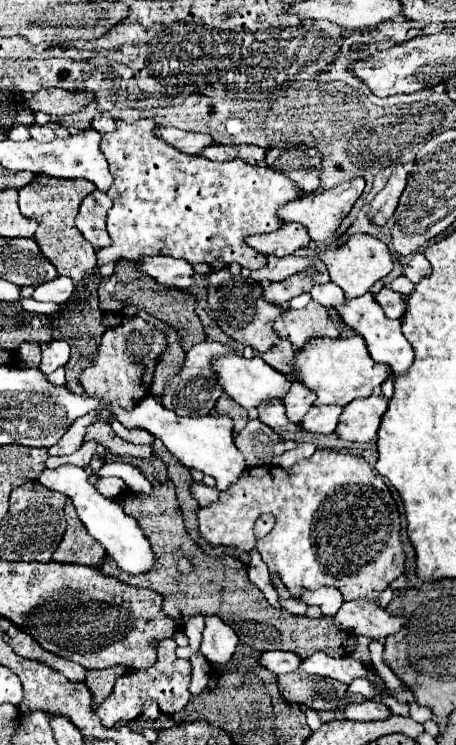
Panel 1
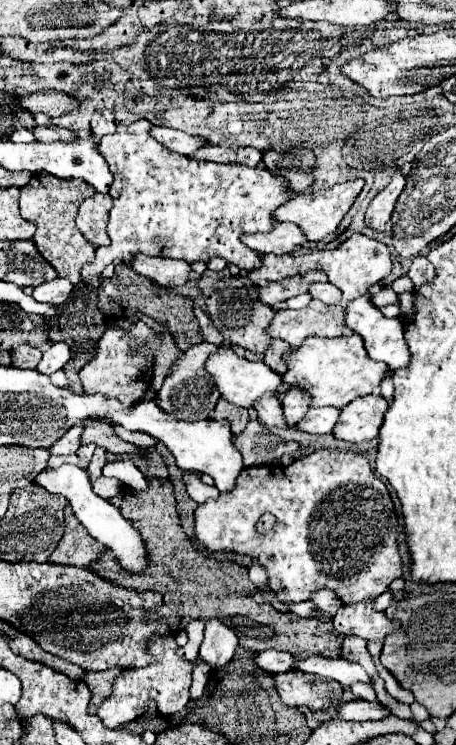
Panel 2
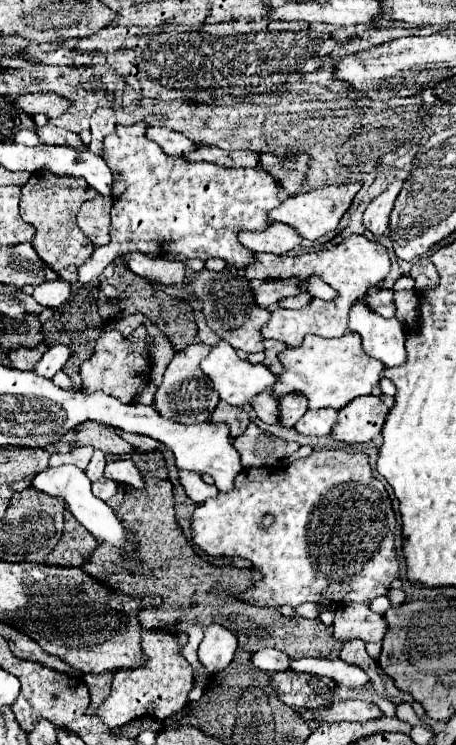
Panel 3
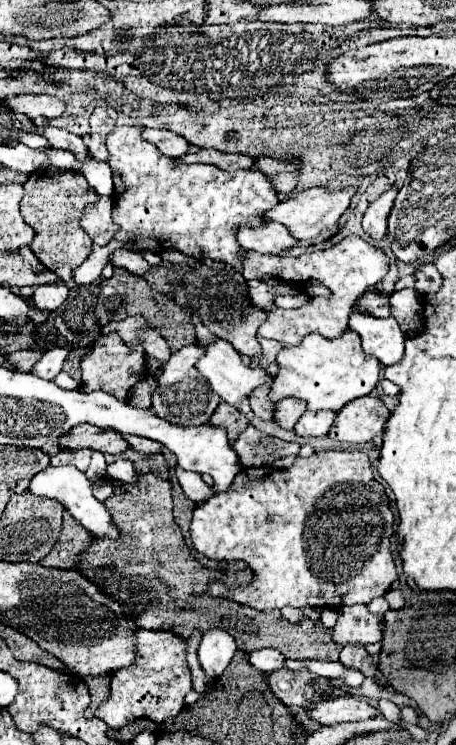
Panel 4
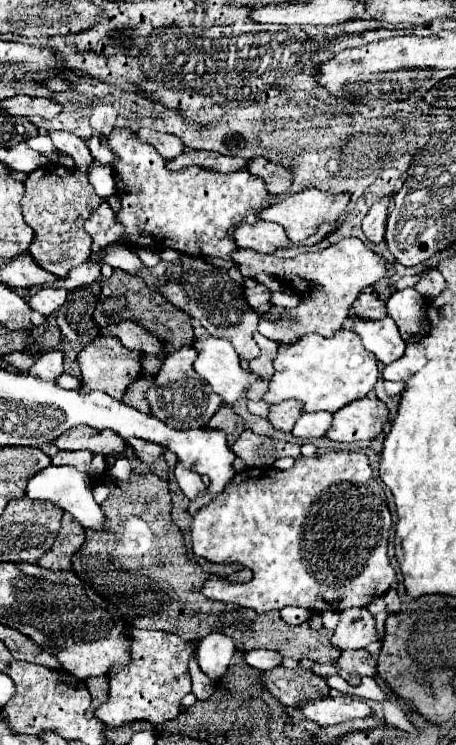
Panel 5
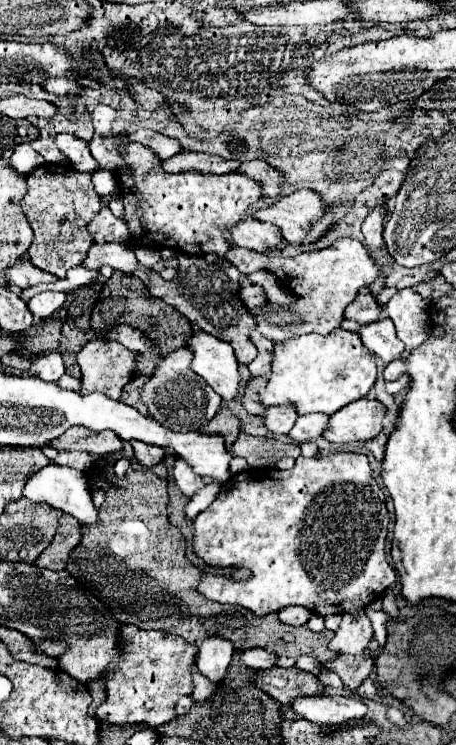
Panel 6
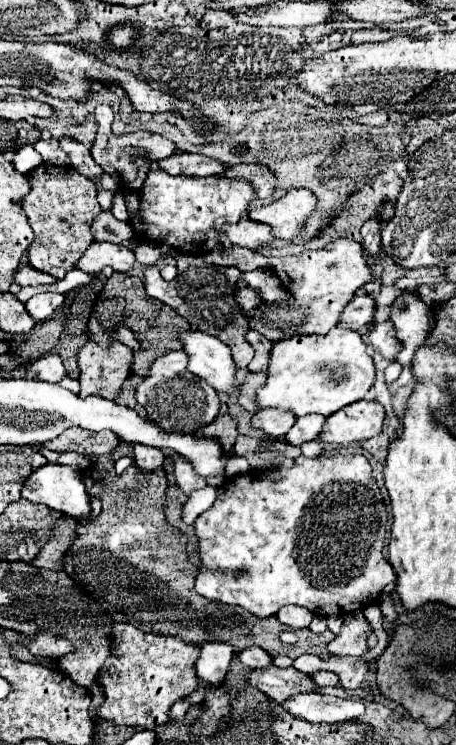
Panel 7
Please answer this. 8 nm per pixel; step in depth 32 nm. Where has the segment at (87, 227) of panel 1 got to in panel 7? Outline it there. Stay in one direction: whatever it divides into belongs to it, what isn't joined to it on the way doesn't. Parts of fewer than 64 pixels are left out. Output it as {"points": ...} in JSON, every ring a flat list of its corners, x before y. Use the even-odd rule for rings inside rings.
{"points":[[100,212,92,222,92,234,98,242,112,242,122,244,130,250,136,250,138,242,134,244,134,228,130,228,126,222,120,222,112,216,112,212]]}

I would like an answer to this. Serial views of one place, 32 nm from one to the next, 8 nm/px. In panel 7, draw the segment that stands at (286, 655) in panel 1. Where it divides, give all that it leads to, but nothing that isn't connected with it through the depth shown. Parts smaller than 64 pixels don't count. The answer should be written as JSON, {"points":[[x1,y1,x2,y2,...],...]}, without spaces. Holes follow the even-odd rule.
{"points":[[248,646,240,652,236,652,236,656,244,666,248,666,252,670,254,668,264,668,266,664,272,664,272,658,266,656,266,652,262,652,262,648,258,648,258,646]]}

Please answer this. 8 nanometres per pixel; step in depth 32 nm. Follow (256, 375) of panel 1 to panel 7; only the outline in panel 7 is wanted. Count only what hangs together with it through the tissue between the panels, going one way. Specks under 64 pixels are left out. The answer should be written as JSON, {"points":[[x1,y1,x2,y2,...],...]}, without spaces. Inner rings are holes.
{"points":[[200,330,178,332,178,340,188,354,188,372,206,380,218,392,236,390,236,366,226,344]]}

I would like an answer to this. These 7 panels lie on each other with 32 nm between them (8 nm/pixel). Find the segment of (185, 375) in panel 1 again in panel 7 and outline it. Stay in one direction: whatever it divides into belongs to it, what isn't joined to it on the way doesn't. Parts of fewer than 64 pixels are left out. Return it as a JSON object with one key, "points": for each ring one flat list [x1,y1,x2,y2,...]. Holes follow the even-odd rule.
{"points":[[174,350,156,358,150,366,150,372,140,384,136,384,134,390,136,400,148,412,148,420,166,432,194,434,202,426,210,424,220,410,220,400,214,388,204,386,204,380,198,380,198,376,190,376,190,372,186,372,186,354,182,350]]}

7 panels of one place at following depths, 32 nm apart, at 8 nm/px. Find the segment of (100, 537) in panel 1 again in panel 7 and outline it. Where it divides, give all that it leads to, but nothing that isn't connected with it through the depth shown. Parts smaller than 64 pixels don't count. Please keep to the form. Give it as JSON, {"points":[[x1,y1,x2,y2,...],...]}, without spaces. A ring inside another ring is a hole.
{"points":[[46,464,32,472,24,480,22,498,74,518,84,518,90,512,90,502,78,470,62,464]]}

